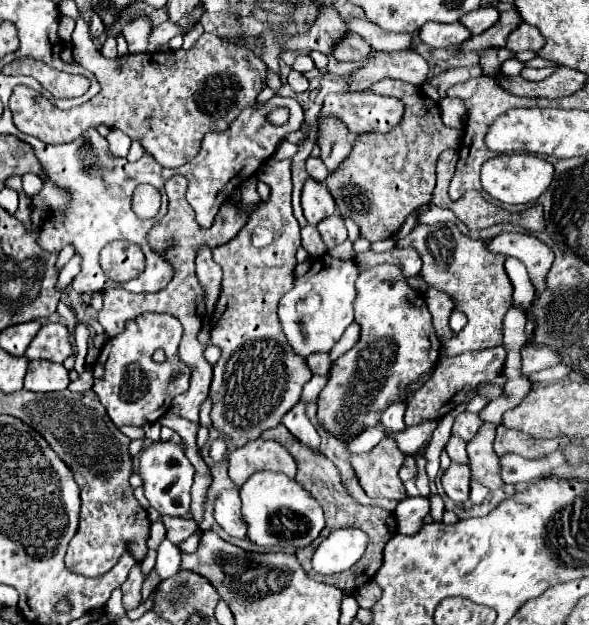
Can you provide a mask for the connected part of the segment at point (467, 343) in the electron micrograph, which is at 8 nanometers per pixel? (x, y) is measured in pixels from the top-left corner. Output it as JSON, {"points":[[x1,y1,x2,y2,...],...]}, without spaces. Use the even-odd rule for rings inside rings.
{"points":[[437,222,431,226,415,226,397,246,413,246,423,260,421,278,435,288,449,292,455,304,467,314,469,322,450,340,443,342,443,354,459,356,503,342,503,316,513,304,513,286,503,268,505,256,487,250,487,240,469,238,459,232,453,222]]}

